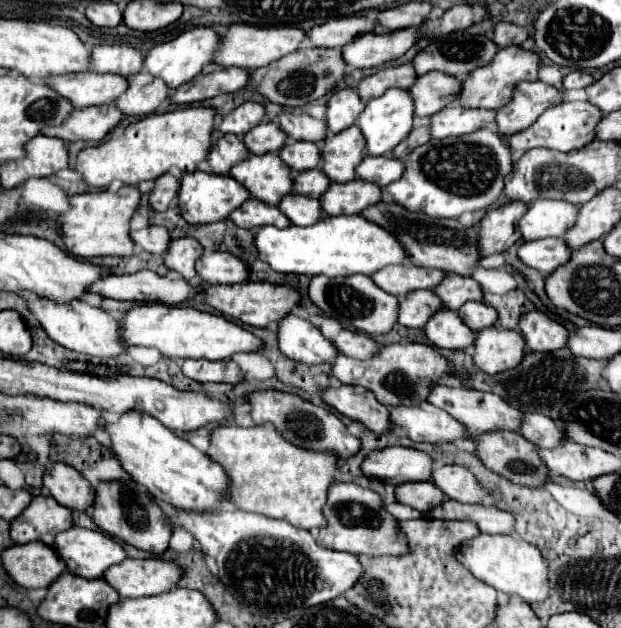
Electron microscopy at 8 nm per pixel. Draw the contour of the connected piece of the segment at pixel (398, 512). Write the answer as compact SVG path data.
M391 503L391 505L383 505L383 509L385 509L387 513L391 513L391 515L393 515L395 519L399 519L399 521L423 517L423 513L419 513L419 511L411 509L411 507L405 507L405 505L401 505L401 503Z

